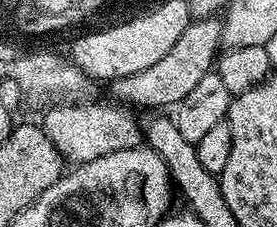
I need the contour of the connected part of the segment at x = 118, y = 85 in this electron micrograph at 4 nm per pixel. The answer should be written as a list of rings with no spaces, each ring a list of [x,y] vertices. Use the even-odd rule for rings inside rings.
[[[205,16],[203,20],[191,19],[184,34],[176,38],[172,50],[168,50],[168,54],[164,54],[160,62],[148,66],[148,70],[140,70],[136,74],[128,74],[124,78],[109,81],[108,88],[118,99],[115,101],[126,106],[133,106],[135,109],[173,109],[200,83],[200,78],[204,78],[212,71],[222,45],[222,21],[218,16]]]

